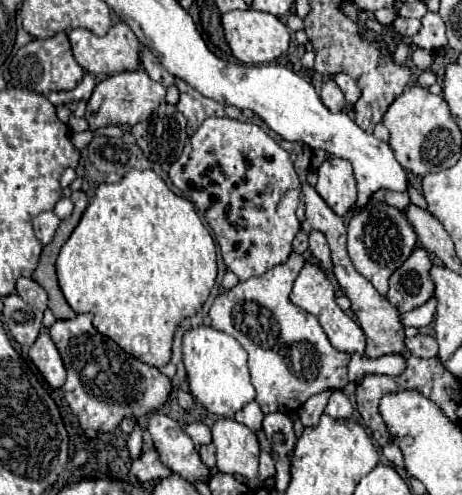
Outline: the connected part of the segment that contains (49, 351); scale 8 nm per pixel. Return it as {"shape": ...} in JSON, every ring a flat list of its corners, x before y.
{"shape":[[43,331,37,337,37,341,31,345,29,359,33,361,33,365,41,371,41,375,53,389,59,389,65,383,65,367,63,367,61,355,55,343,49,339,47,331]]}

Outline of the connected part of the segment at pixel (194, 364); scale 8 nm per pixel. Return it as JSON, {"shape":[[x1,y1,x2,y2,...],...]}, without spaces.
{"shape":[[195,327,187,331,183,337,183,363,189,375,191,395,211,413,233,417,255,399,255,387,251,385,247,369,247,351,231,335,213,327]]}

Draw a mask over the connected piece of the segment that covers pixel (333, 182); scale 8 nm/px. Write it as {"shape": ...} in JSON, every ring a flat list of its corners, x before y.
{"shape":[[327,157,317,175,317,193,339,217,347,215,357,201,357,185,351,163,339,157]]}

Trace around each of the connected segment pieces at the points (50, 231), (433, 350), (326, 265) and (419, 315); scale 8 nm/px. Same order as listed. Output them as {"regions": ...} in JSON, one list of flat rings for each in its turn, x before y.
{"regions":[[[43,211,33,219,33,227,35,227,35,235,37,239,41,239,43,243,49,243,59,227,61,219,53,213,53,211]],[[415,335,405,337,405,347,413,357,437,357,437,341,431,335]],[[313,231,313,233,309,233,309,251,311,251,311,255,319,261,321,269,325,269,325,271,333,271,331,251,329,251,329,245,327,245,325,235,323,235,321,231]],[[431,297,425,305,415,307,413,311,401,313,401,317,405,319,405,327,427,327,435,315,435,307,437,307,437,299]]]}

